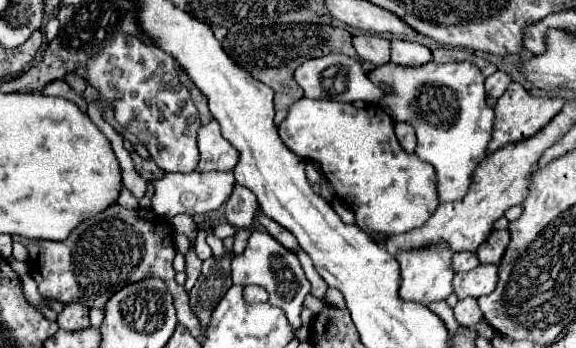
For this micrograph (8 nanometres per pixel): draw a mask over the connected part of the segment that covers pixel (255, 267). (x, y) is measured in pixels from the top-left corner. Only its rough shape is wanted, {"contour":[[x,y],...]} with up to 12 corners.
{"contour":[[253,231],[233,257],[233,283],[267,289],[269,303],[302,326],[310,293],[295,253]]}

